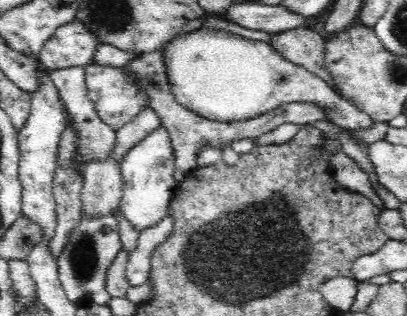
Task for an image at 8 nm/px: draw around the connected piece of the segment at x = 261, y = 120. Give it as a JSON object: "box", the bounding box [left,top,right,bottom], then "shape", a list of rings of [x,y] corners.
{"box":[124,47,333,173],"shape":[[[163,47],[162,49],[158,49],[158,51],[140,54],[132,58],[132,61],[129,61],[124,66],[124,70],[134,76],[134,82],[138,81],[138,90],[148,95],[150,108],[156,112],[158,118],[160,118],[161,125],[168,131],[171,138],[175,156],[175,169],[181,169],[186,173],[197,168],[198,151],[204,149],[204,147],[216,147],[222,150],[225,146],[230,146],[237,140],[247,138],[257,139],[284,123],[296,123],[300,125],[312,124],[317,121],[329,121],[333,123],[332,114],[327,114],[325,109],[314,103],[302,102],[290,103],[286,106],[275,108],[265,115],[245,121],[224,123],[202,118],[200,115],[194,114],[186,107],[183,107],[174,98],[169,80],[167,79],[166,65],[163,62]]]}

